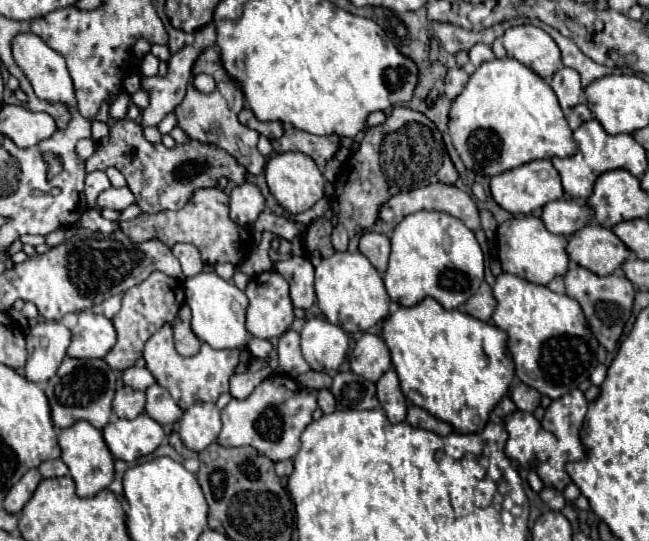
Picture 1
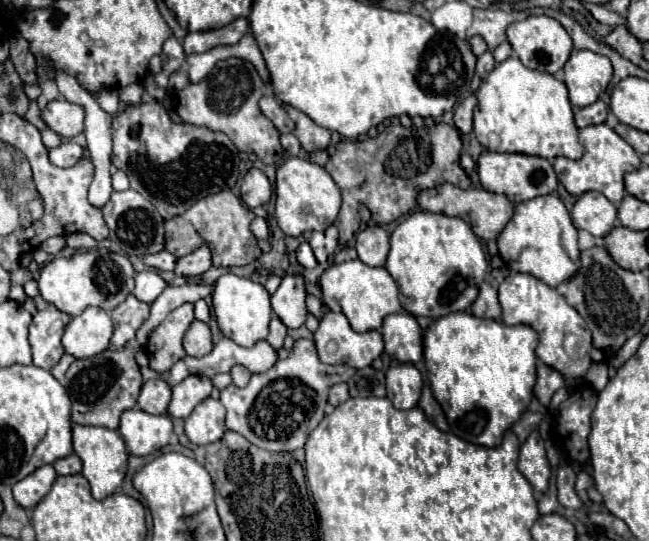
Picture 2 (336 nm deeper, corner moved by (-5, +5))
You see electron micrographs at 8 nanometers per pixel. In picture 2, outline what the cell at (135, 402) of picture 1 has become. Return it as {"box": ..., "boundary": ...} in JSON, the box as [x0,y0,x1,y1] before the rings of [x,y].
{"box":[137,378,171,414],"boundary":[[[155,378],[143,384],[137,406],[149,414],[167,414],[169,402],[171,402],[171,386],[165,380]]]}

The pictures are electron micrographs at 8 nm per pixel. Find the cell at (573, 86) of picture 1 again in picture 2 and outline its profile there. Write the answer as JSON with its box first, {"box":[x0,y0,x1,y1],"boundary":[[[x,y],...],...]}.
{"box":[563,50,613,108],"boundary":[[[573,50],[563,74],[571,104],[575,108],[583,108],[593,104],[607,90],[613,78],[613,66],[603,54],[591,50]]]}

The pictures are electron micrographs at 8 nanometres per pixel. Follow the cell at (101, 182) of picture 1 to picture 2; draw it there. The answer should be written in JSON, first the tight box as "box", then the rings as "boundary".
{"box":[49,140,85,166],"boundary":[[[63,140],[57,148],[51,148],[49,150],[49,160],[55,164],[55,166],[73,166],[73,162],[81,160],[85,154],[83,154],[83,148],[71,140]]]}

